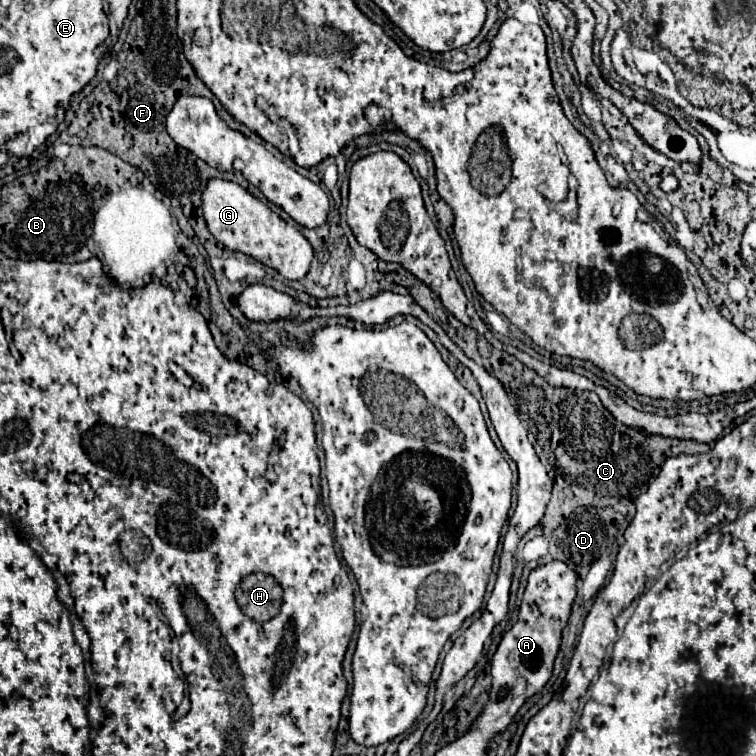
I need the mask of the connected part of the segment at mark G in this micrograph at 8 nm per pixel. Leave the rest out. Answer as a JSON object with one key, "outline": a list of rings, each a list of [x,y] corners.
{"outline":[[[217,178],[209,180],[203,192],[203,214],[209,232],[229,250],[243,252],[259,260],[261,264],[277,270],[289,280],[301,280],[309,272],[313,262],[313,248],[307,238],[239,184]]]}

